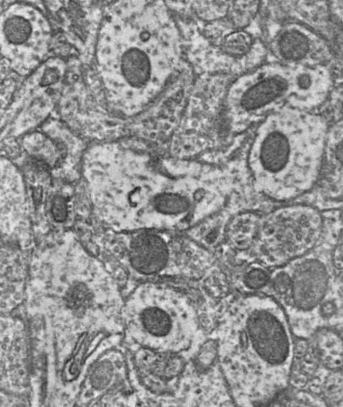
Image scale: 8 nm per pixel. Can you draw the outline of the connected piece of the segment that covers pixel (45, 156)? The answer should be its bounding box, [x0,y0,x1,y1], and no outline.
[19,129,61,167]

